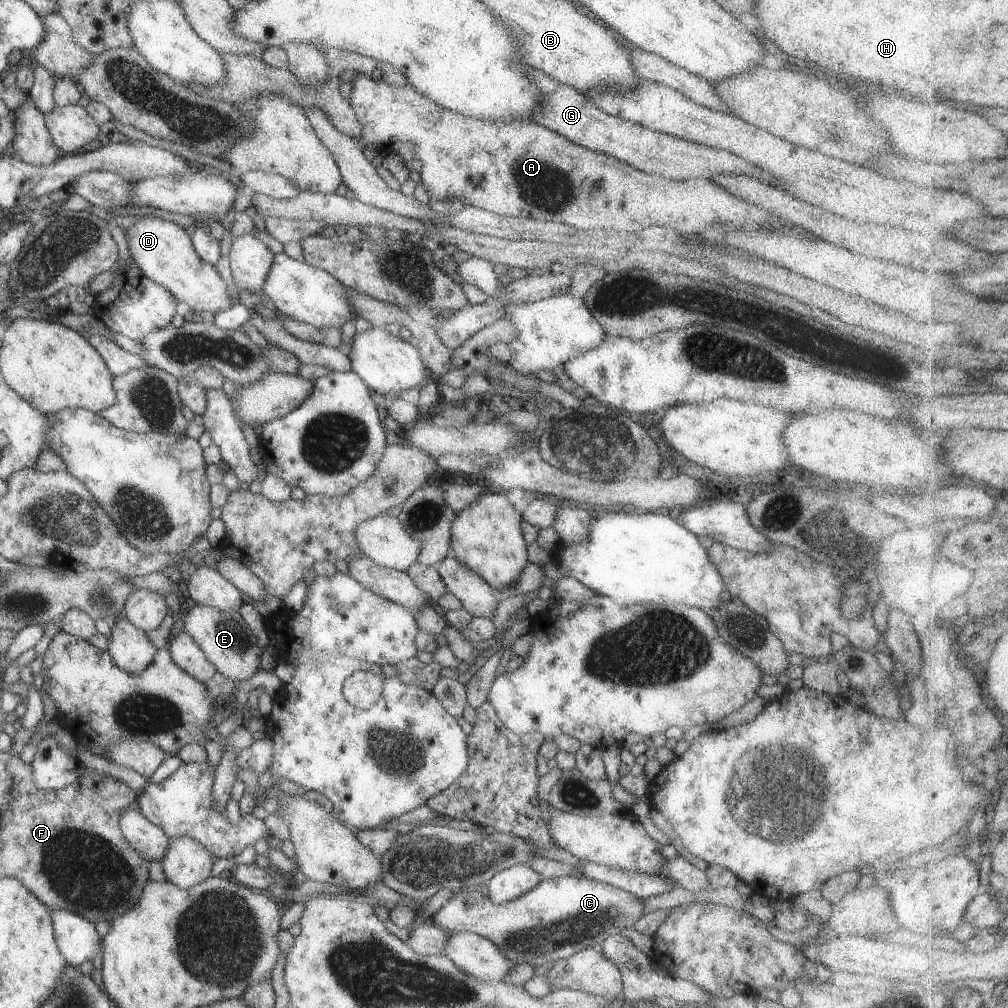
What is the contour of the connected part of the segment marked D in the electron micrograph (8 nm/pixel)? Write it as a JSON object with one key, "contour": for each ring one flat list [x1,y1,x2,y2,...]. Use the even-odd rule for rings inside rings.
{"contour":[[143,215,134,224,124,229,124,234,131,260,147,278,166,288,175,297,179,305,185,304,196,315,199,313,199,315,210,316,231,307,231,296,227,291,225,279,221,276,221,268,209,264,197,256,192,247,190,236,185,233,185,229,171,221,163,221]]}

